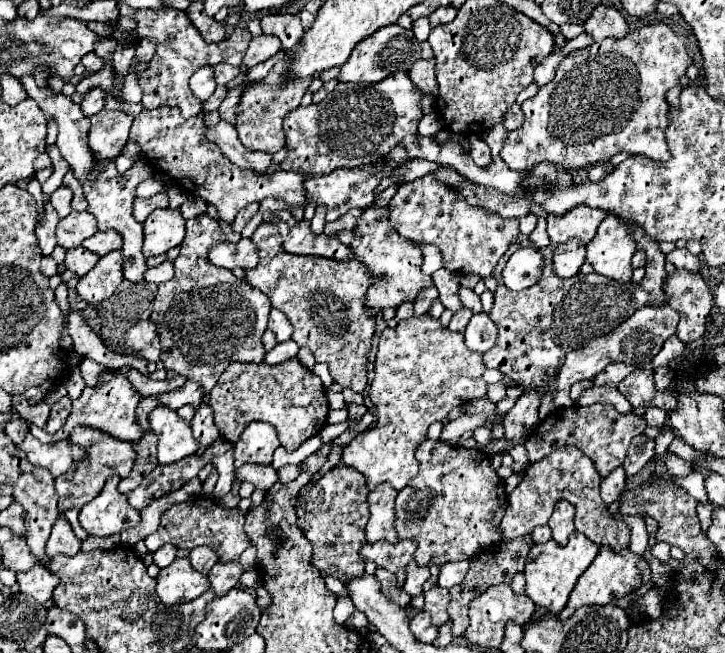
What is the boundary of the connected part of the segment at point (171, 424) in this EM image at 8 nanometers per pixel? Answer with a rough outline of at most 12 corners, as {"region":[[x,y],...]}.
{"region":[[168,406],[150,412],[158,462],[172,464],[200,448],[190,422]]}

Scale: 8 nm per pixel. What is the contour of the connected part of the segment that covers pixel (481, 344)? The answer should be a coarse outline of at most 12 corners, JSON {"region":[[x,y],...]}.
{"region":[[474,314],[466,346],[488,352],[498,328],[488,314]]}

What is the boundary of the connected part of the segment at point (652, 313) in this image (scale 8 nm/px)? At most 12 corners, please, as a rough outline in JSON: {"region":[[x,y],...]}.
{"region":[[670,306],[636,310],[618,330],[572,350],[544,388],[557,408],[570,386],[608,364],[652,360],[676,332]]}

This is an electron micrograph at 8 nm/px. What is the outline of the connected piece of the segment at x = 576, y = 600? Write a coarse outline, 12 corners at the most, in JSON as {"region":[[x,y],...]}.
{"region":[[600,548],[566,610],[614,604],[628,608],[652,588],[642,556]]}

